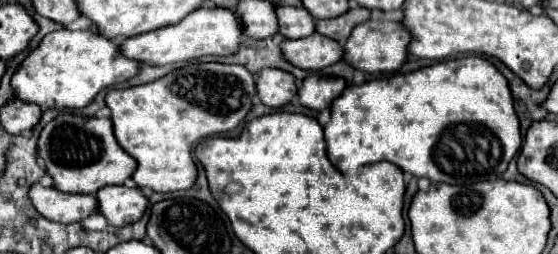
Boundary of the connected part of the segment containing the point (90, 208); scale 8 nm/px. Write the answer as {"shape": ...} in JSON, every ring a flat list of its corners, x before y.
{"shape":[[39,183,31,185,29,199,45,219,57,223,79,223,97,211,97,199,93,195,69,195]]}

